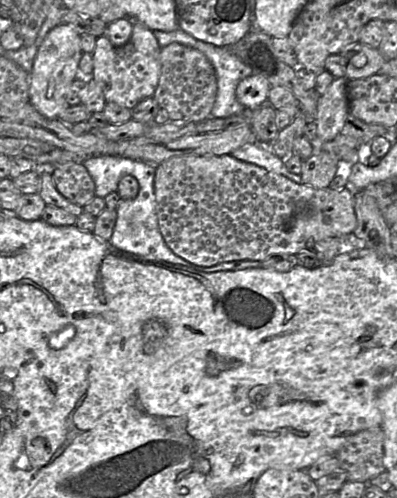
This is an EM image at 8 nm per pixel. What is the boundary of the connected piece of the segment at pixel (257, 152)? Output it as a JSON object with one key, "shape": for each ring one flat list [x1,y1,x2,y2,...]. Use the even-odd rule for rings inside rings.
{"shape":[[250,143,241,146,231,153,232,157,240,161,263,167,268,171,280,174,291,181,301,184,300,174,294,174,287,170,284,160,276,156,267,143]]}

